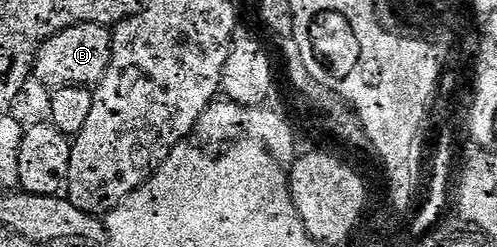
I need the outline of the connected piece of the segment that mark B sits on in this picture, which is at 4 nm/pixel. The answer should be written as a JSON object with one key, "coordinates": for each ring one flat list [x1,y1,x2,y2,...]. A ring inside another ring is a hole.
{"coordinates":[[89,22,86,25,73,26,66,29,65,32,58,34,56,37,46,41,40,51,40,55,35,58,33,79,50,90,65,87,95,87,102,82,110,66,112,32,109,27,96,25]]}

